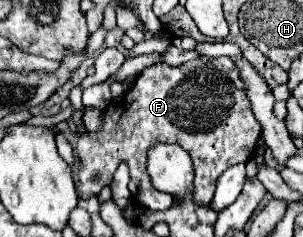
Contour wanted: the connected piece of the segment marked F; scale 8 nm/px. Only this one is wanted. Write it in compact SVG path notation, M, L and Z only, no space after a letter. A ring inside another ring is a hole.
M228 56L198 58L196 66L168 66L164 62L144 68L136 80L136 86L124 96L112 100L106 108L102 132L90 132L78 140L80 158L80 192L82 198L100 194L102 186L112 182L112 174L118 162L128 162L130 166L130 192L138 204L150 210L166 210L173 204L173 197L152 188L152 180L146 172L146 152L156 144L176 142L186 148L194 162L196 174L196 200L208 204L216 190L218 176L240 162L248 162L254 154L254 142L260 134L260 124L252 116L252 106L248 104L248 94L244 92L244 82L236 64Z

